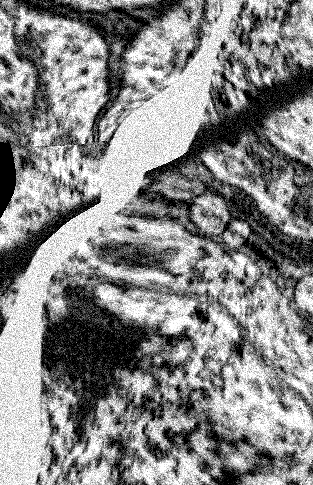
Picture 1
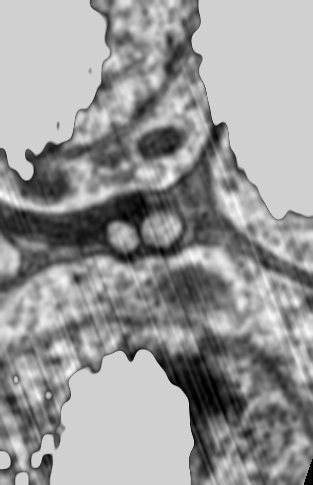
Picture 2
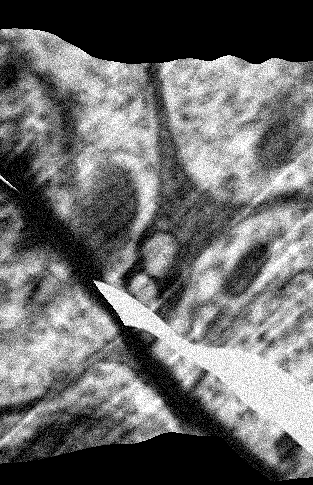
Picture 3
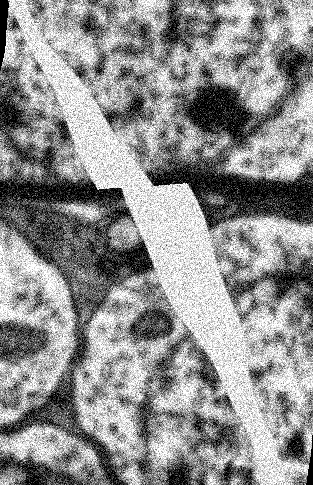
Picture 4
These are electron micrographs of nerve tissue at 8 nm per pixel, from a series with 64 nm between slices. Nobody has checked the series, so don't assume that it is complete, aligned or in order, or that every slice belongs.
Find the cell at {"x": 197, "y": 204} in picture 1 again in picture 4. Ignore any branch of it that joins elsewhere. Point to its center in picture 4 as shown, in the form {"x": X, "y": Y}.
{"x": 126, "y": 232}

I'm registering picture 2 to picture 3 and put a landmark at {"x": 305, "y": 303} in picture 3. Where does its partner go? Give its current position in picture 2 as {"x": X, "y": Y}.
{"x": 136, "y": 78}

